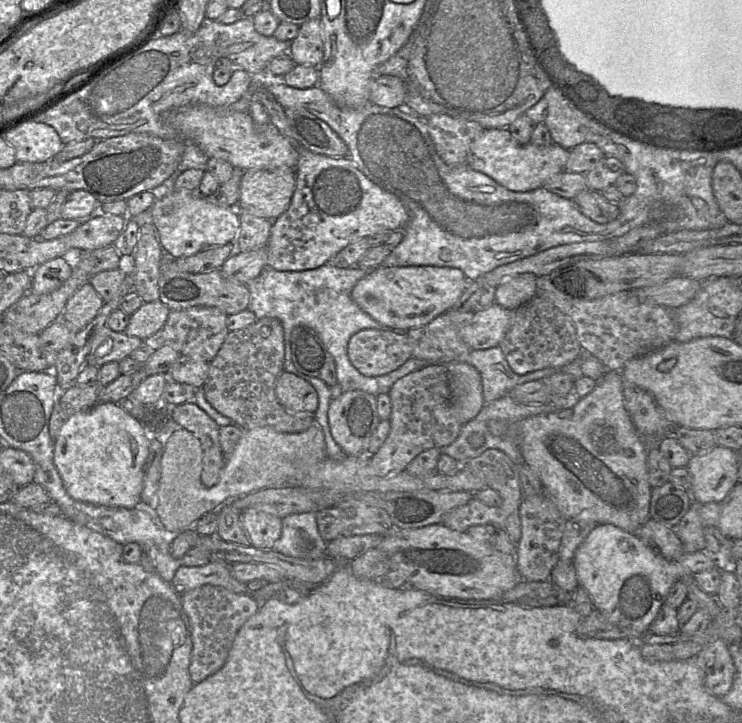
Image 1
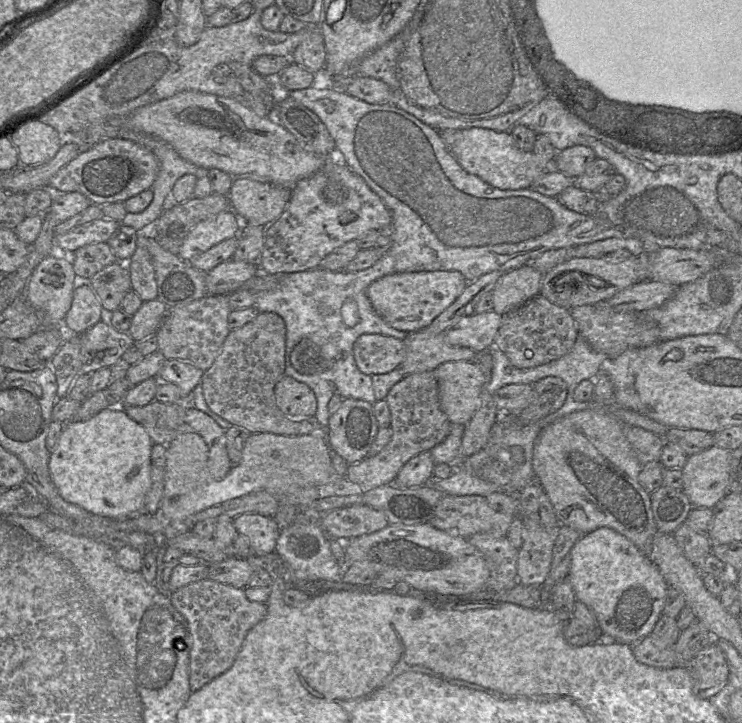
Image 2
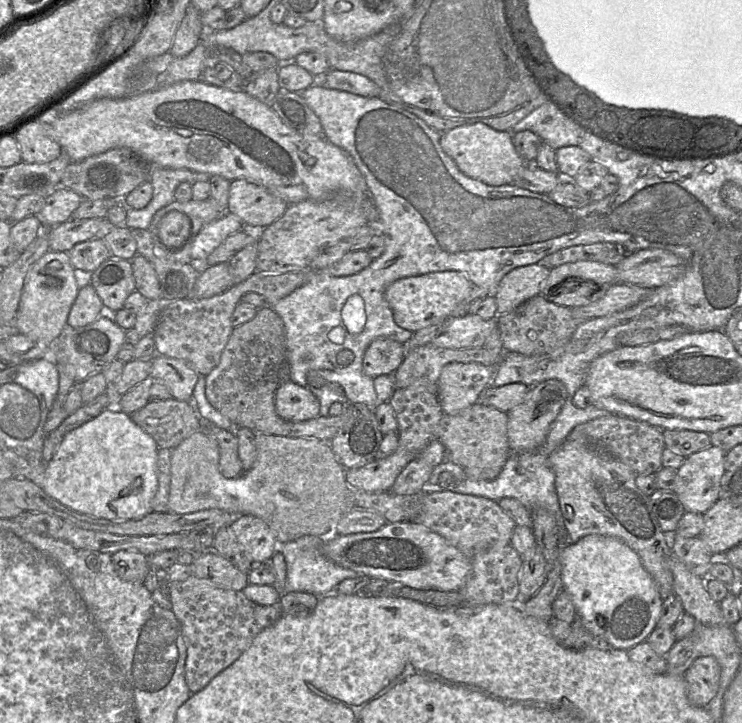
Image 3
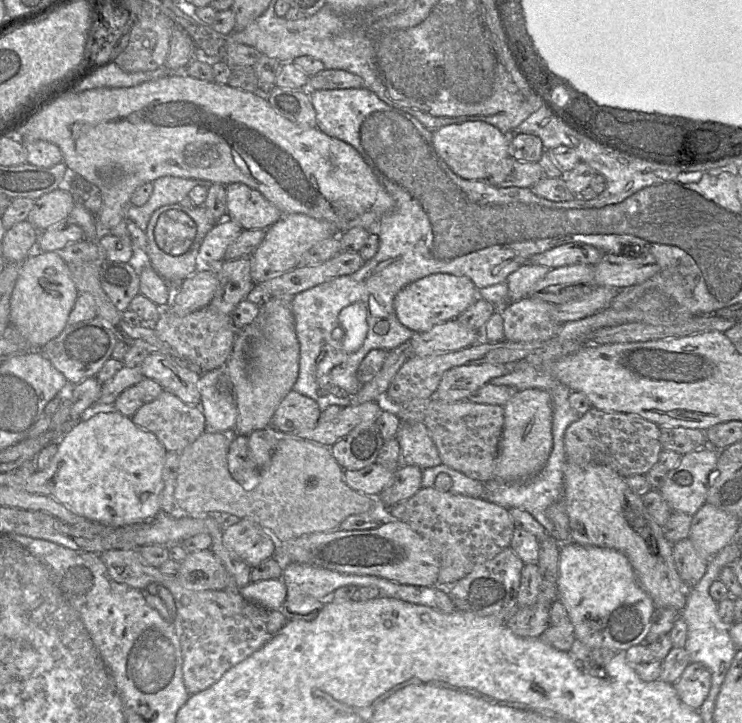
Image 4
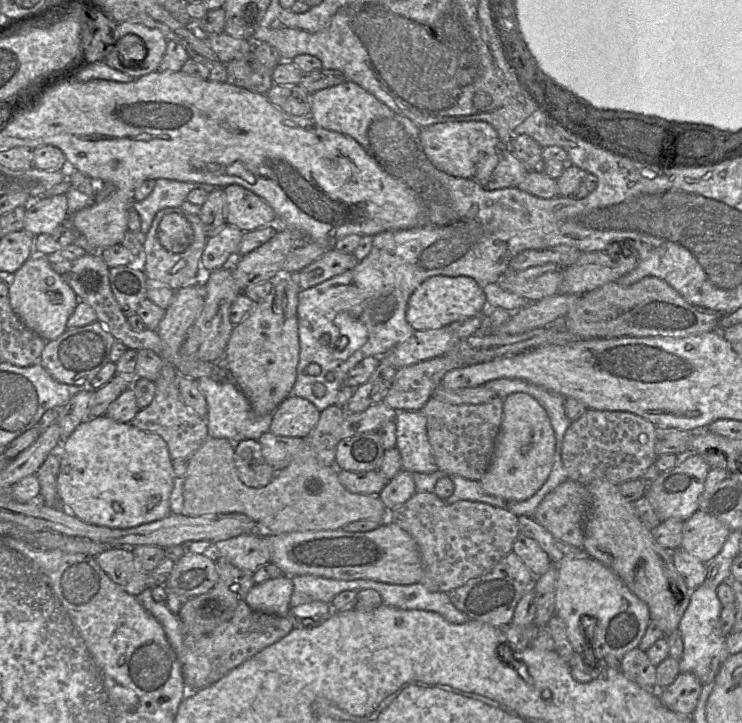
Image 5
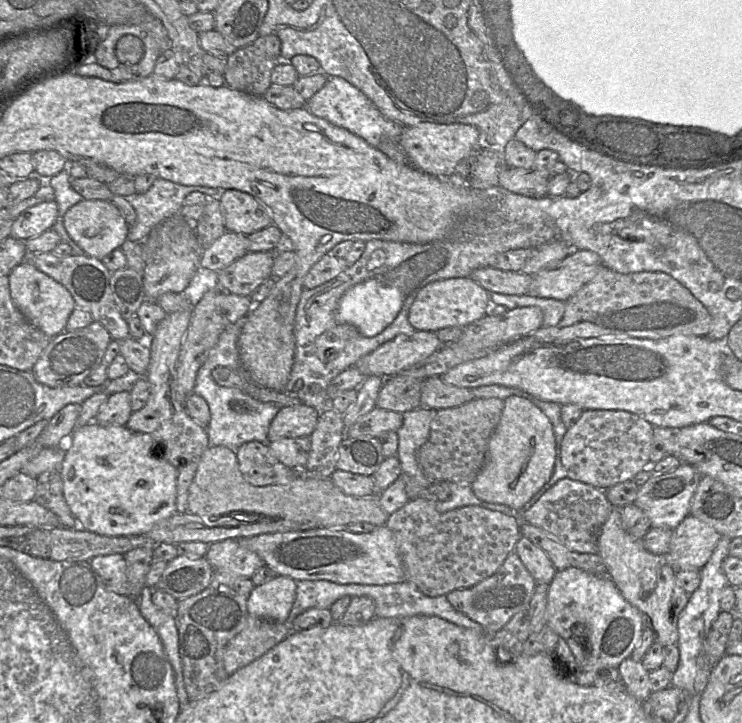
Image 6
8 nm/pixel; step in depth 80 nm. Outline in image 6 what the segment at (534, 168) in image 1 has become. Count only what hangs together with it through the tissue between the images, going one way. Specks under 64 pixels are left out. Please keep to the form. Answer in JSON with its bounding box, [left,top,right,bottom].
[400,122,482,176]

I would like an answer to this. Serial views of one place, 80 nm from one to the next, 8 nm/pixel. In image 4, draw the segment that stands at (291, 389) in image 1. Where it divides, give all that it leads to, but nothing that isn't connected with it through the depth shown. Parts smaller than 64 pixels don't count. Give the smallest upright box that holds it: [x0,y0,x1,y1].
[268,389,321,434]

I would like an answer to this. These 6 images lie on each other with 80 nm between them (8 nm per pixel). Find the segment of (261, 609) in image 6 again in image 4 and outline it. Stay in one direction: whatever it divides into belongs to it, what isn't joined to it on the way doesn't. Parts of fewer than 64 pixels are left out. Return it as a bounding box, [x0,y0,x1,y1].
[240,578,287,610]

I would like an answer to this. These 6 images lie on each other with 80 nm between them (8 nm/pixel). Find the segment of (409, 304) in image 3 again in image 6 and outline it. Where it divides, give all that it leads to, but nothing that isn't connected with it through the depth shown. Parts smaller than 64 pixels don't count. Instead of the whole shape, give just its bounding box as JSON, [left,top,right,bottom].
[408,277,490,332]

